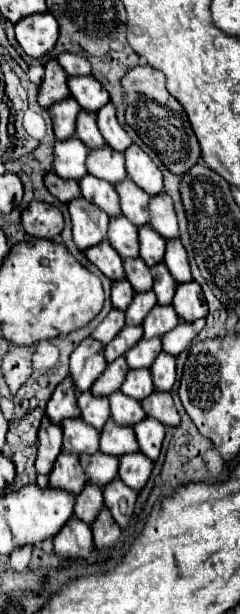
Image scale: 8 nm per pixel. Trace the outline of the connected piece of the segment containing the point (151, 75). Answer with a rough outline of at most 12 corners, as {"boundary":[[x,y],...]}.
{"boundary":[[164,73],[124,79],[126,123],[178,177],[200,143]]}

